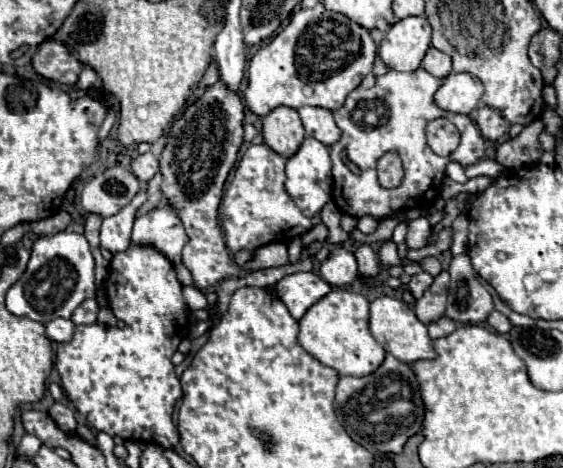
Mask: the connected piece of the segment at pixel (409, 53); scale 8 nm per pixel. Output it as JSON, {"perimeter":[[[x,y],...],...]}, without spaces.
{"perimeter":[[[410,16],[398,20],[380,42],[378,54],[392,70],[418,70],[430,48],[430,22],[426,16]]]}

